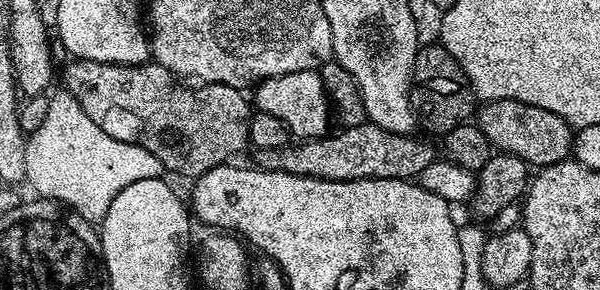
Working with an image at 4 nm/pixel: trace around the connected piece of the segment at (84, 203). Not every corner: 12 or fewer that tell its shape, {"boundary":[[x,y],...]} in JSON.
{"boundary":[[66,92],[25,148],[26,185],[92,224],[160,177]]}

